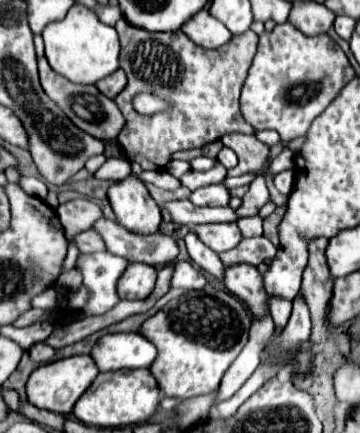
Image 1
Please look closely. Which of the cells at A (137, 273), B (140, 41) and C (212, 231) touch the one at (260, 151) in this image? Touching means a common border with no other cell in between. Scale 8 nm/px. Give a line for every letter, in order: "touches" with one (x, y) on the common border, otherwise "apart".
A: apart
B: touches (237, 132)
C: apart

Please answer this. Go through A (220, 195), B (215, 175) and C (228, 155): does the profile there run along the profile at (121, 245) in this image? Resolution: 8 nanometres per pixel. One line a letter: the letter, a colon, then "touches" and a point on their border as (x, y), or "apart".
A: apart
B: apart
C: apart

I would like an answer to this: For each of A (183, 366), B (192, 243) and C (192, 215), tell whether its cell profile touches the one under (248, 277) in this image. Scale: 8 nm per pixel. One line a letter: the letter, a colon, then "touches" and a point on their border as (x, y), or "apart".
A: touches (241, 300)
B: touches (222, 274)
C: apart

